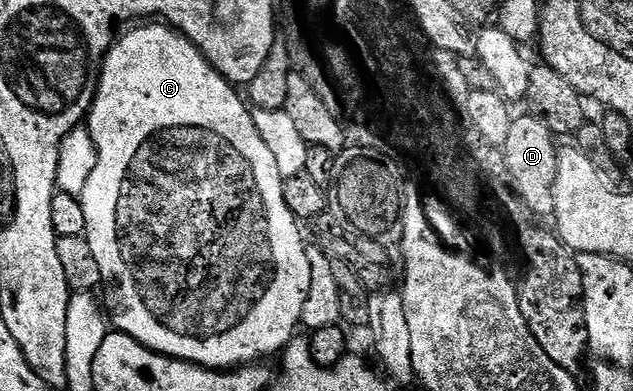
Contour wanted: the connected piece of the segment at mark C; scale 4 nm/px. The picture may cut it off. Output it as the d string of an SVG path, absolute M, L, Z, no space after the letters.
M149 21L144 25L133 25L128 28L129 31L125 36L118 38L113 44L113 48L105 55L105 62L101 64L99 78L97 80L97 94L93 97L93 105L89 109L87 116L87 133L95 141L97 146L97 164L91 173L91 177L87 177L87 185L83 189L83 193L79 196L83 205L83 217L85 218L85 233L84 236L88 239L91 245L91 251L94 254L95 262L99 265L99 273L101 274L101 282L103 290L105 289L105 299L103 298L104 306L107 308L108 318L111 320L118 332L123 335L130 335L135 341L139 341L144 347L150 347L151 350L157 351L161 355L170 355L173 359L184 359L187 363L198 363L200 367L211 367L214 369L236 369L242 365L253 365L264 355L276 356L278 353L284 352L285 346L295 338L295 332L298 330L301 322L301 314L303 313L303 304L307 302L307 289L311 289L311 264L307 262L307 240L301 236L302 224L291 213L291 209L287 209L287 201L283 197L283 185L285 180L281 178L279 168L275 166L275 156L272 155L271 149L267 149L267 144L263 142L263 137L259 137L259 129L255 129L255 121L251 117L249 107L246 100L237 96L238 88L229 80L224 79L218 71L212 67L210 63L201 55L199 50L189 38L180 31L173 30L172 27L161 21Z

